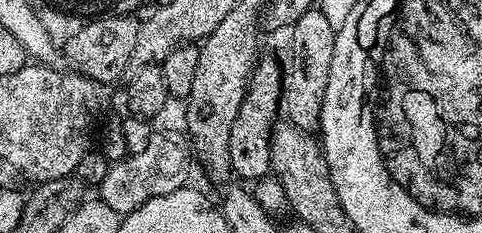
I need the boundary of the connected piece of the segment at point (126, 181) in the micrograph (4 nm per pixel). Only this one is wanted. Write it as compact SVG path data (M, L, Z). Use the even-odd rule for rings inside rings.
M152 132L145 151L137 151L122 161L108 164L105 179L97 187L98 200L113 207L113 211L126 215L149 203L149 199L157 199L184 188L188 184L187 172L191 169L191 161L193 165L193 150L188 138L179 133Z

